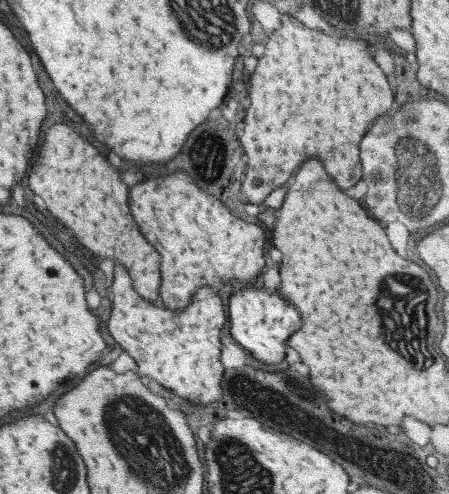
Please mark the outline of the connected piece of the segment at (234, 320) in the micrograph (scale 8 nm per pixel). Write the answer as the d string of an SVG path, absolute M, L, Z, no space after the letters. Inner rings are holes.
M248 284L248 288L238 289L229 299L228 316L230 316L230 334L233 339L244 347L244 350L250 352L256 360L261 360L266 364L278 364L286 356L286 342L288 338L300 330L300 314L294 306L290 306L284 298L278 294L270 294L265 287L256 288L253 284Z

